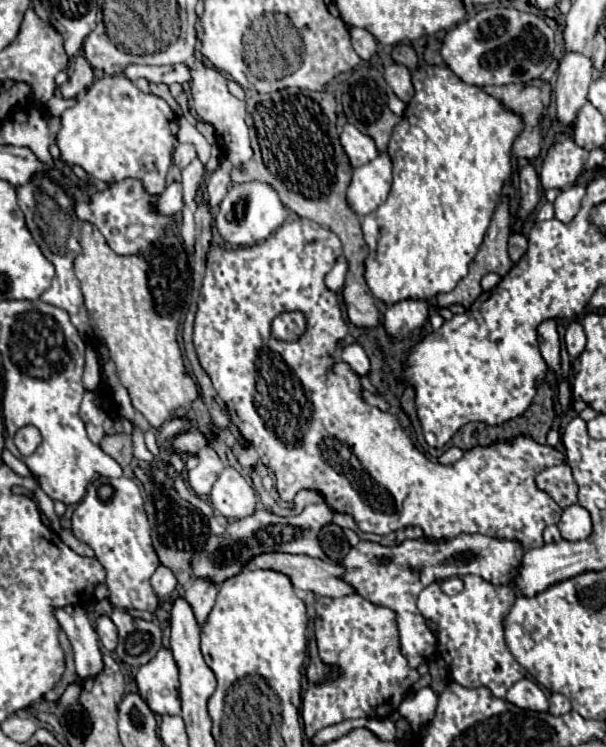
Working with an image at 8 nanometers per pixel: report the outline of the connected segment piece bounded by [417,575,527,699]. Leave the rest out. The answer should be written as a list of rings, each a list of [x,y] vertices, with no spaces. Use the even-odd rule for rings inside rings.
[[[465,575],[463,583],[465,589],[453,597],[445,595],[439,583],[425,587],[419,595],[417,607],[425,619],[433,619],[439,625],[437,649],[449,665],[451,677],[463,687],[487,687],[493,697],[503,699],[507,689],[527,675],[511,655],[503,635],[505,615],[511,611],[517,595],[511,587],[487,583],[477,575]]]

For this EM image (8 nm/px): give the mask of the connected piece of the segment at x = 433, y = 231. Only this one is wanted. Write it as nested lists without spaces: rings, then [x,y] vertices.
[[[439,65],[417,67],[413,71],[413,85],[415,85],[415,95],[407,103],[401,123],[393,129],[391,141],[389,141],[389,149],[387,149],[387,153],[393,159],[393,183],[391,183],[389,197],[387,197],[387,201],[377,211],[373,211],[371,215],[367,215],[363,219],[363,235],[365,235],[365,241],[369,245],[369,257],[365,261],[365,279],[367,279],[367,285],[369,285],[371,293],[377,299],[381,299],[383,303],[387,303],[387,305],[393,305],[393,303],[409,299],[409,297],[427,299],[429,301],[437,293],[451,291],[459,283],[459,279],[463,279],[467,275],[467,267],[473,261],[473,257],[475,257],[475,253],[477,253],[477,249],[479,249],[479,245],[481,245],[481,241],[485,237],[485,231],[489,227],[491,215],[493,215],[493,211],[497,207],[497,199],[501,195],[503,183],[505,183],[505,179],[509,179],[509,175],[513,171],[513,167],[511,167],[513,141],[523,131],[521,115],[509,111],[505,105],[499,103],[499,99],[491,97],[481,87],[473,87],[473,85],[463,83],[461,79],[457,79],[457,75],[453,75],[453,71],[449,71],[449,67],[439,67]]]

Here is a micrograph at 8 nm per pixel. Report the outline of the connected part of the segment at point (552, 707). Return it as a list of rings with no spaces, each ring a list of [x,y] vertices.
[[[551,693],[549,697],[549,713],[553,715],[565,715],[571,711],[571,703],[565,695],[559,695],[559,693]]]

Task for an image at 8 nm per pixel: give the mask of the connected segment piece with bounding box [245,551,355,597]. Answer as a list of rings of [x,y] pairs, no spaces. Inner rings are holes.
[[[265,553],[253,557],[245,569],[275,569],[285,573],[293,587],[313,591],[315,595],[323,597],[343,597],[353,593],[355,589],[341,581],[343,567],[331,561],[313,559],[307,555],[289,555],[289,553]]]

